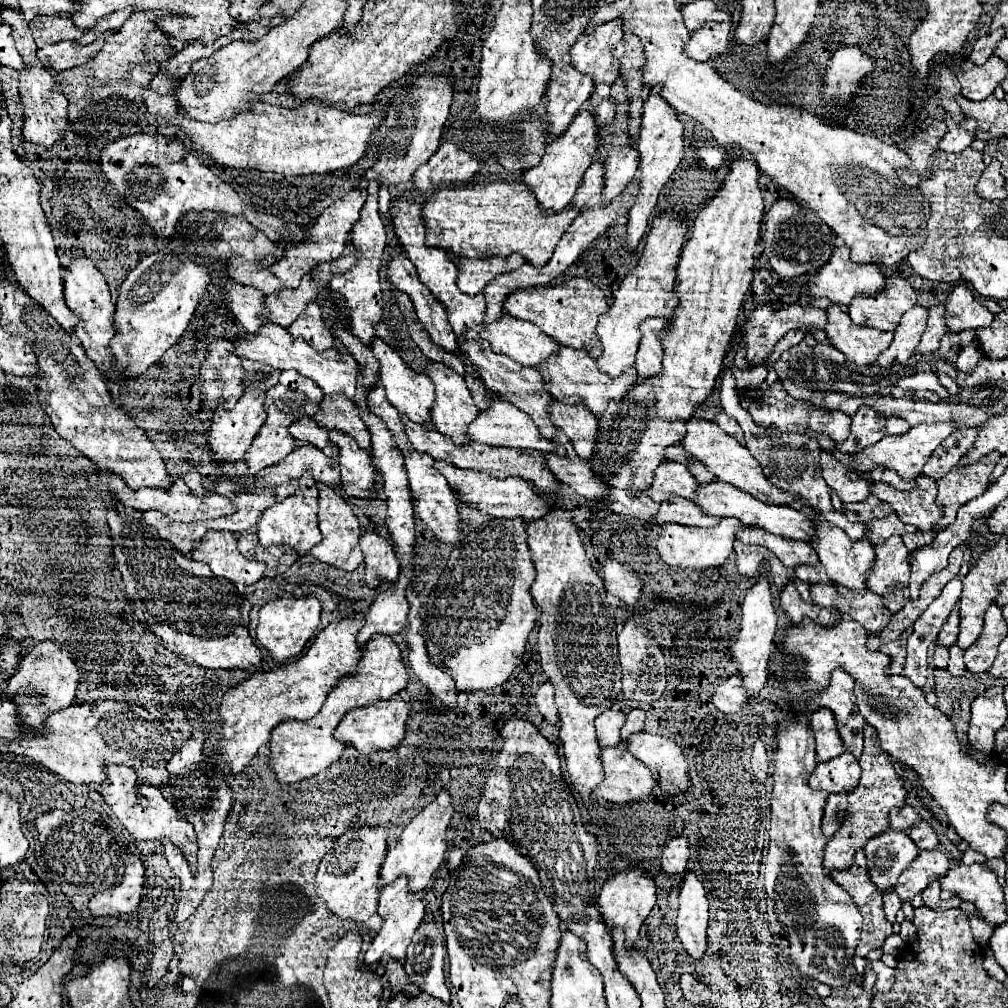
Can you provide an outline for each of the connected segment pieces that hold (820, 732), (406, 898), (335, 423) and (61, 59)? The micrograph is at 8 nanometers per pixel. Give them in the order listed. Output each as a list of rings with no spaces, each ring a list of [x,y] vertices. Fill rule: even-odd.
[[[818,708],[810,716],[810,726],[814,728],[816,736],[816,756],[820,762],[826,762],[830,758],[836,758],[844,752],[844,742],[836,730],[836,720],[830,710]]]
[[[404,876],[396,878],[392,884],[388,884],[380,890],[378,916],[382,918],[382,928],[370,942],[370,948],[366,950],[366,956],[364,956],[366,964],[378,964],[382,958],[394,958],[398,962],[404,962],[404,954],[410,944],[410,938],[414,936],[414,932],[424,916],[424,904],[416,894],[408,892],[408,880]]]
[[[338,394],[324,396],[314,420],[322,428],[336,428],[350,434],[360,448],[370,448],[368,426],[364,426],[364,420],[360,418],[356,404],[352,400]]]
[[[106,31],[89,44],[78,44],[76,40],[64,40],[58,44],[50,44],[50,46],[44,46],[38,50],[38,58],[44,66],[50,66],[54,70],[74,68],[74,66],[80,66],[94,58],[106,39],[113,34],[115,31]]]

